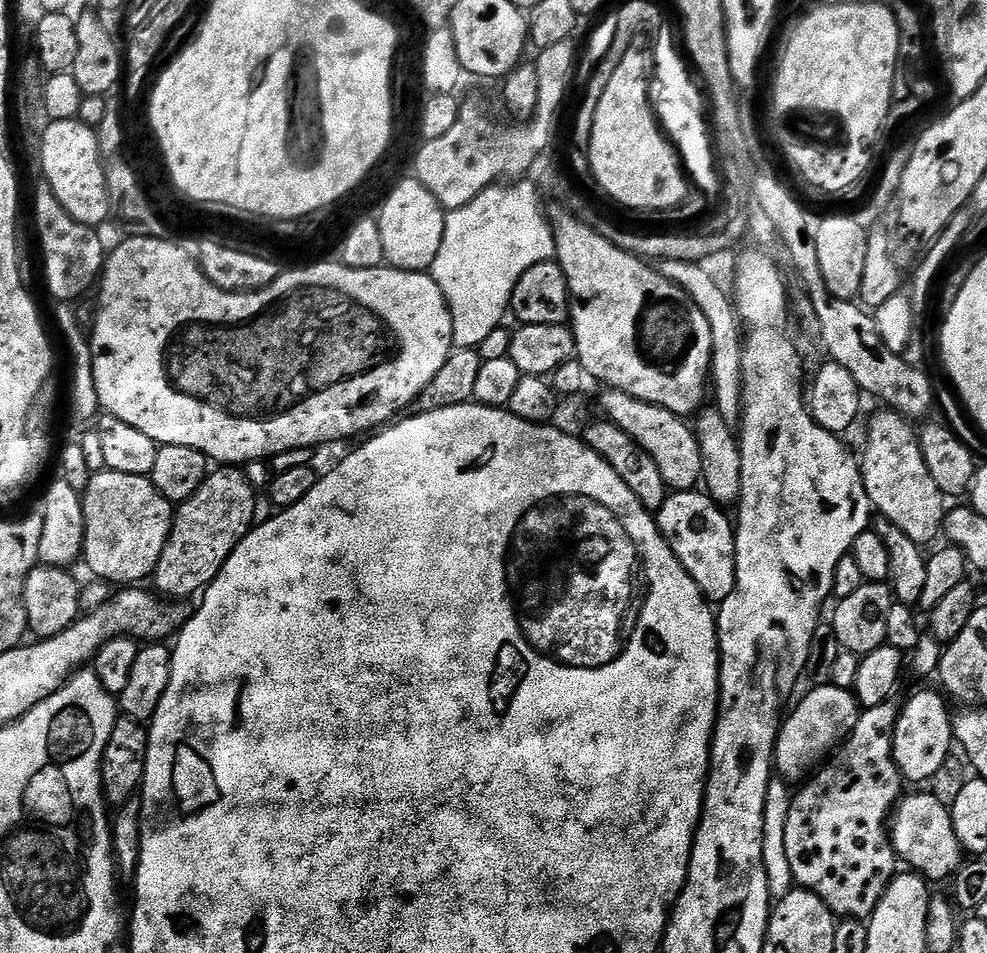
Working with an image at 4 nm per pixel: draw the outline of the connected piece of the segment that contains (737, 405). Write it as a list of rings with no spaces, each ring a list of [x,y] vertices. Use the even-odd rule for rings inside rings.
[[[661,260],[658,271],[674,286],[686,290],[689,298],[696,303],[698,310],[706,314],[706,322],[710,325],[710,346],[712,347],[712,367],[710,369],[710,388],[716,392],[714,407],[716,412],[726,418],[730,425],[739,425],[744,410],[744,383],[742,382],[742,354],[744,353],[744,336],[742,321],[736,311],[733,299],[724,294],[719,282],[712,277],[712,272],[703,263],[674,262]]]

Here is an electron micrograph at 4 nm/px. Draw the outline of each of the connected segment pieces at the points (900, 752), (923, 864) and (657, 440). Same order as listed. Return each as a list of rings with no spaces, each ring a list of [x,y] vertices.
[[[912,700],[905,708],[899,709],[896,718],[896,732],[892,736],[892,757],[900,767],[905,781],[928,782],[941,769],[954,748],[953,717],[940,700]]]
[[[928,790],[907,796],[897,803],[890,817],[892,849],[903,863],[904,860],[908,863],[905,865],[911,871],[923,876],[929,882],[944,879],[947,881],[955,877],[966,853],[954,834],[951,811],[946,810],[942,802],[938,802]]]
[[[608,390],[599,400],[604,407],[603,415],[622,430],[626,430],[626,434],[630,434],[630,438],[634,438],[634,442],[638,442],[638,446],[642,446],[642,450],[646,450],[646,454],[650,454],[654,462],[658,462],[658,470],[662,470],[662,478],[666,478],[669,489],[686,492],[695,489],[701,483],[700,447],[695,431],[689,425],[687,428],[684,425],[687,423],[681,417],[665,408],[642,402],[625,392]]]

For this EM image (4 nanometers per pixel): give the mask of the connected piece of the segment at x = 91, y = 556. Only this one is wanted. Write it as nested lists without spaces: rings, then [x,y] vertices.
[[[104,469],[102,472],[93,473],[81,500],[83,517],[86,518],[82,558],[91,572],[108,582],[120,584],[116,586],[132,586],[141,583],[140,580],[144,578],[149,579],[169,538],[175,515],[173,503],[154,486],[151,477]]]

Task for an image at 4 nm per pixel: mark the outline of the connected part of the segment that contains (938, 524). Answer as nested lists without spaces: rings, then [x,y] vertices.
[[[883,411],[873,418],[868,428],[868,445],[862,455],[864,489],[879,515],[894,522],[902,534],[917,544],[928,546],[936,535],[941,535],[944,527],[946,497],[938,482],[930,478],[930,470],[922,458],[917,429],[899,412]]]

